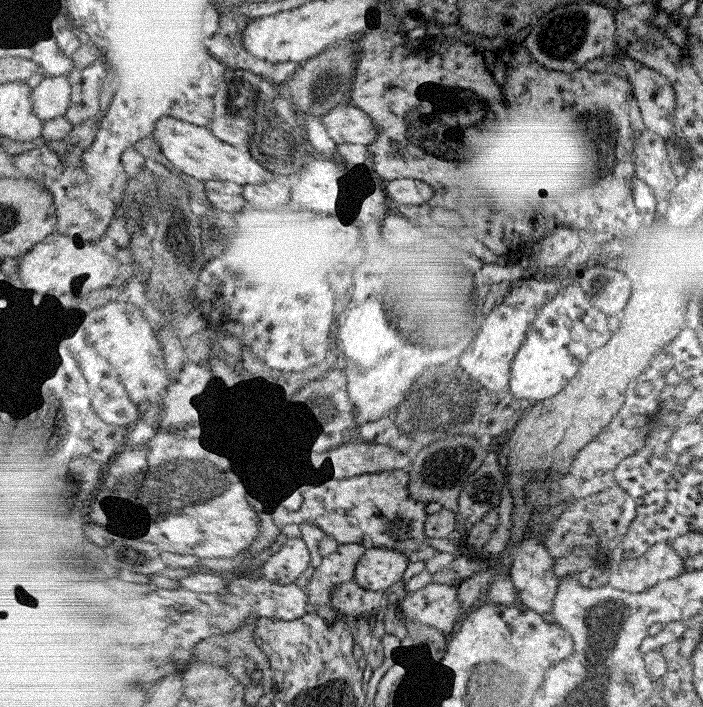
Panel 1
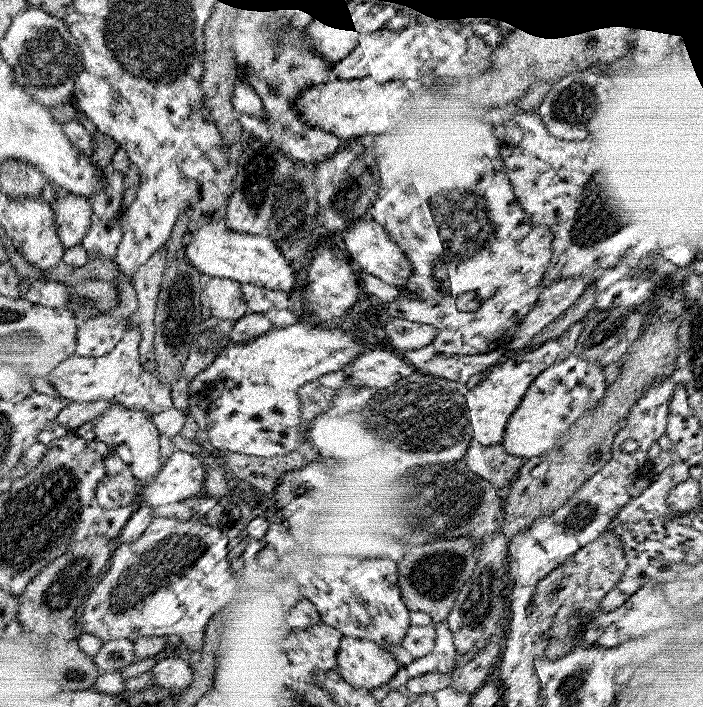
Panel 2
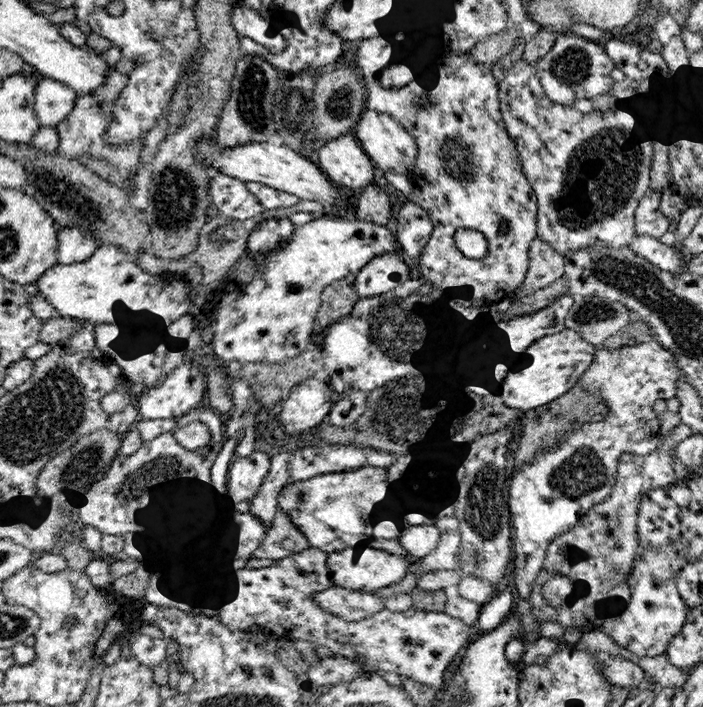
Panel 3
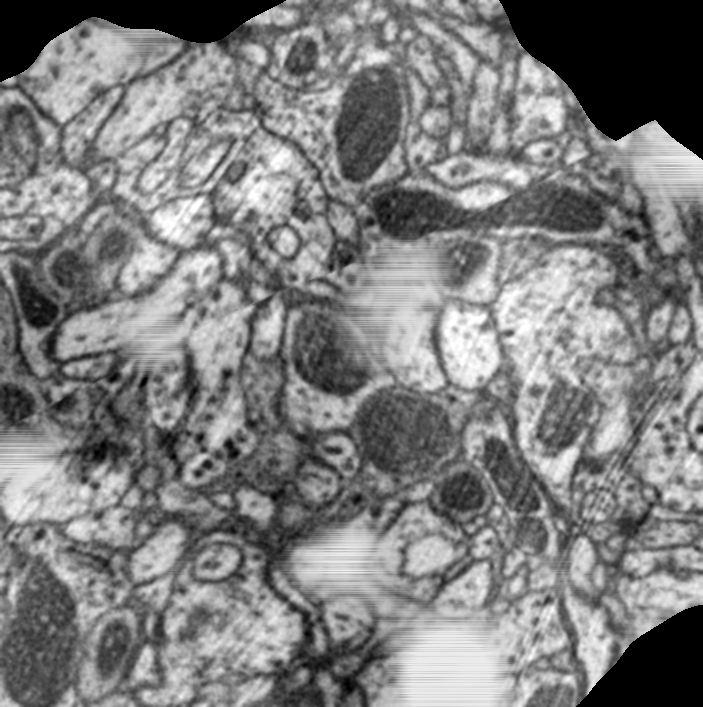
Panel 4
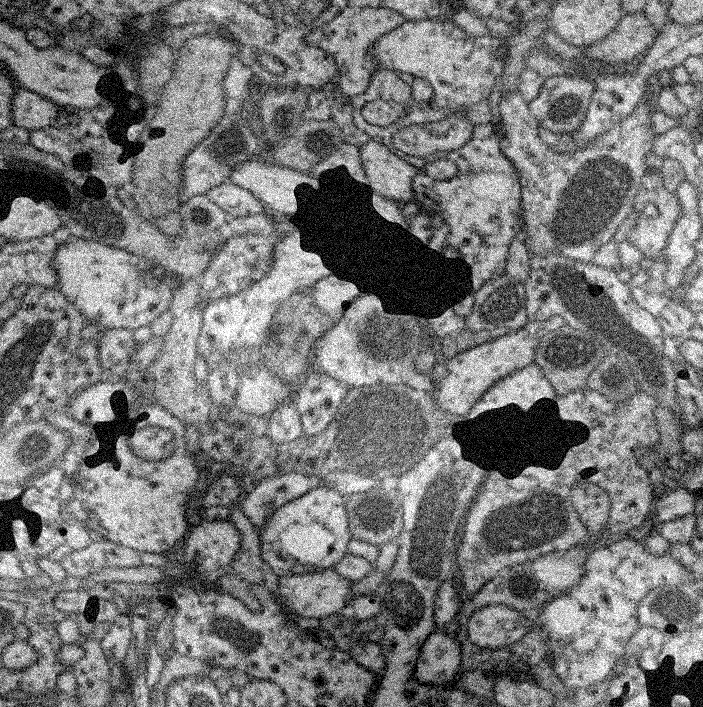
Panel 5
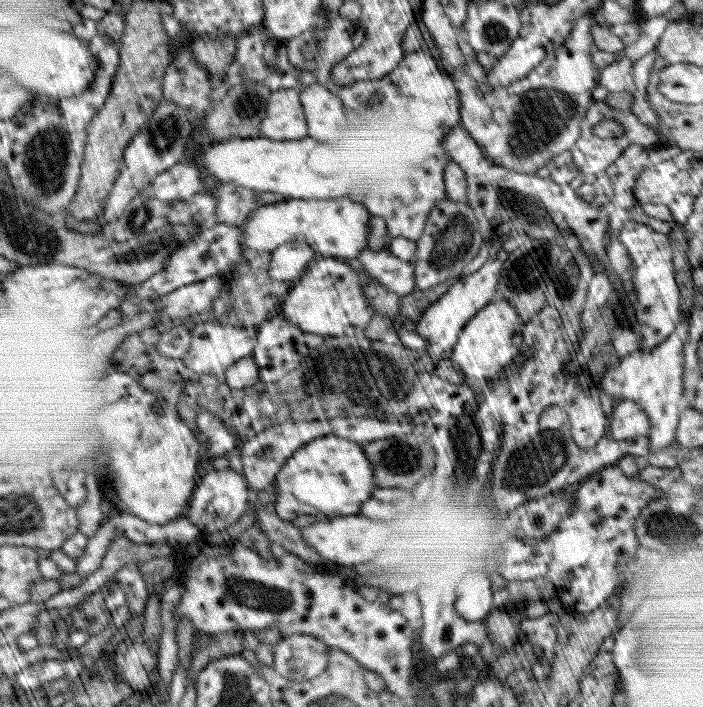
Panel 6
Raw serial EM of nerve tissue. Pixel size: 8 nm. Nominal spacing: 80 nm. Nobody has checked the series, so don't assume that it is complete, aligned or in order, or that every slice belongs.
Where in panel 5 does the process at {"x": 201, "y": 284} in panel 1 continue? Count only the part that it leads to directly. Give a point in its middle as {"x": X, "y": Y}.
{"x": 301, "y": 258}

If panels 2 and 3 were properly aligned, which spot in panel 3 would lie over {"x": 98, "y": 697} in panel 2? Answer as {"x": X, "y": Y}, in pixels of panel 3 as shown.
{"x": 91, "y": 580}

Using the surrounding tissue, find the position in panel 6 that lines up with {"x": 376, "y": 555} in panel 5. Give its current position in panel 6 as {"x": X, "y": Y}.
{"x": 407, "y": 501}

